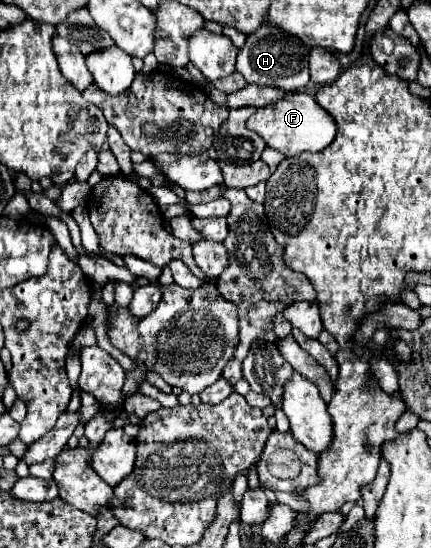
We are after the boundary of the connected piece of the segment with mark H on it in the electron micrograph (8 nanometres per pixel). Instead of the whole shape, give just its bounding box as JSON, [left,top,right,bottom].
[236,26,310,92]

